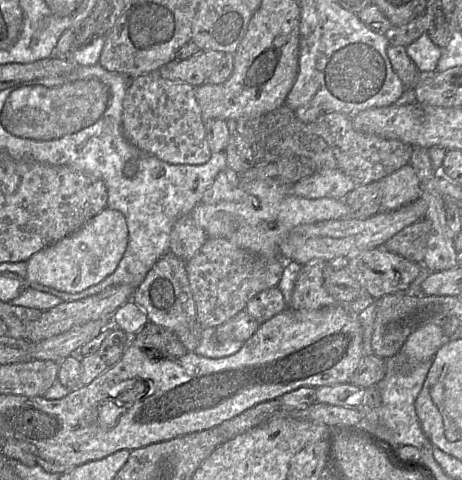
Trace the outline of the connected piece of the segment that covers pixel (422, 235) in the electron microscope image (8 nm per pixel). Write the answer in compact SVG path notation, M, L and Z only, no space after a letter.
M420 220L400 230L382 247L412 262L421 264L427 249L428 233L428 223Z

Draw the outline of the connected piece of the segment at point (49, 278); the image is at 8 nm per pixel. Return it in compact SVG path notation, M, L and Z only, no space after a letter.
M106 208L77 231L32 255L27 265L30 281L67 293L94 286L117 268L128 243L126 218L120 211Z

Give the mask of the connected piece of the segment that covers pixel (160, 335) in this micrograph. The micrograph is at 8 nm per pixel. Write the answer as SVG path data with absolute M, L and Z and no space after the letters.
M151 322L145 324L133 335L133 344L140 347L152 361L158 360L158 356L154 352L166 359L178 359L188 353L188 350L172 331Z

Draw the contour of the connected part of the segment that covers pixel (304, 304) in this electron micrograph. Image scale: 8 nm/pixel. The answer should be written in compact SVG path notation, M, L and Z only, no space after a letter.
M310 261L301 266L288 308L317 310L337 304L324 284L326 261Z

